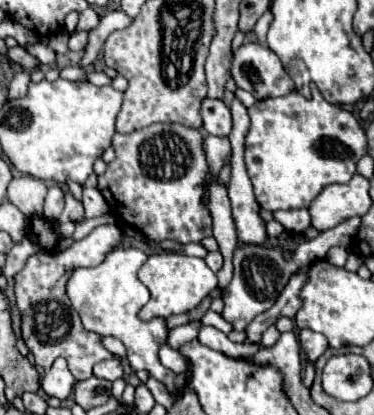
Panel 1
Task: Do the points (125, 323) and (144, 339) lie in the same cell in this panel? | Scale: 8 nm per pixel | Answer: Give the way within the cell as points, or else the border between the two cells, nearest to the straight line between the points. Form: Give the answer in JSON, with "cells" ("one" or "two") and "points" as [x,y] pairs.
{"cells":"one","points":[[132,334]]}

